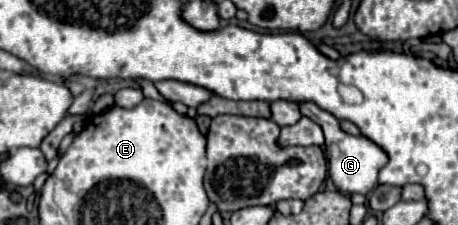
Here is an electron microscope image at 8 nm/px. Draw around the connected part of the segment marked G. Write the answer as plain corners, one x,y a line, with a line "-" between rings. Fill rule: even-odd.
301,103
301,113
319,123
321,129
323,129
329,177
335,183
335,187
345,195
353,195
353,193
367,195
377,185
377,175
379,175
379,169
387,163
387,153
379,145
375,145
373,141
369,141
363,135
355,137
355,135
345,133
339,127
339,121
331,113
319,109
315,103

